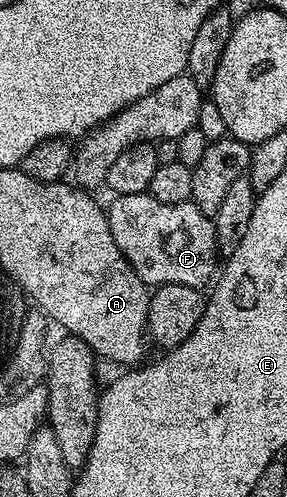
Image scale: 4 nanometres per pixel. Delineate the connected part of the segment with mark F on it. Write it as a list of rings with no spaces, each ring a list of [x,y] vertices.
[[[147,193],[117,195],[111,201],[106,207],[110,233],[114,233],[118,249],[122,249],[141,281],[149,285],[169,283],[203,288],[204,282],[217,274],[216,224],[195,203],[162,205],[162,201]]]

